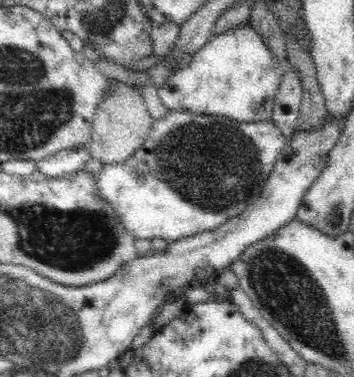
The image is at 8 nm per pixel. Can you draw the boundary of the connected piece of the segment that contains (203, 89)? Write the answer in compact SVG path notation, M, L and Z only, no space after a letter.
M250 25L226 31L211 37L202 49L191 55L191 61L184 69L174 70L170 78L157 89L166 111L185 111L192 115L224 117L240 123L262 122L272 116L273 97L282 75L286 73L285 62L276 60L270 48Z

